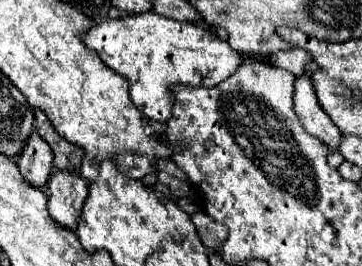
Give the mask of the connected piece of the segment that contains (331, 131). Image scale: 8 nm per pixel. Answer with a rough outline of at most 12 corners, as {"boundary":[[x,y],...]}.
{"boundary":[[309,77],[295,79],[295,113],[333,151],[341,131],[321,109]]}

